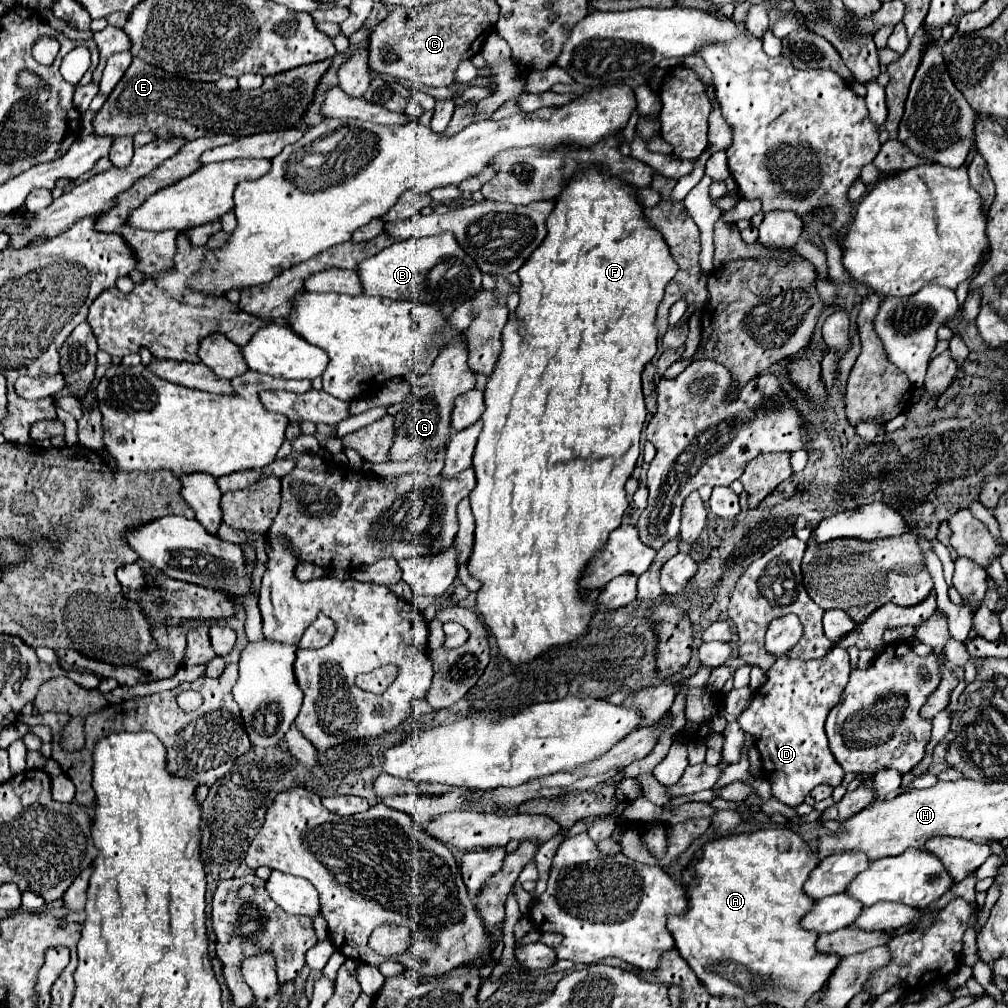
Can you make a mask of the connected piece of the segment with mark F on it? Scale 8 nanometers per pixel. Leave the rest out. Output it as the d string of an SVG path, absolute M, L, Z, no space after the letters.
M589 167L577 171L573 179L569 179L567 187L563 187L563 191L557 195L555 207L547 217L547 237L517 271L521 279L521 301L517 305L517 311L503 327L503 353L497 361L495 375L489 377L485 387L485 425L473 455L477 487L471 493L471 509L477 521L477 529L473 555L467 565L469 573L483 583L483 587L477 591L477 607L497 639L501 655L507 657L511 663L527 663L557 643L573 641L589 625L589 617L593 615L593 607L597 605L599 593L595 593L593 597L589 595L587 599L587 595L583 595L581 587L577 585L587 563L601 551L609 533L621 525L623 513L629 507L625 499L625 483L631 477L639 457L639 435L647 415L641 391L641 373L657 353L657 305L665 295L665 285L673 279L677 269L679 267L673 261L663 235L653 229L653 225L645 219L643 205L637 199L637 189L625 183L623 179L611 177L603 167Z

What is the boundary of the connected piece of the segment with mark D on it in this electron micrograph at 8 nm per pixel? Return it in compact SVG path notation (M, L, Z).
M833 647L825 657L811 659L811 661L781 657L767 671L767 683L755 691L751 705L739 717L741 729L755 737L757 749L761 753L761 763L763 763L761 771L763 771L763 777L771 783L771 795L789 807L801 805L813 787L821 783L837 787L845 777L845 771L829 751L827 735L825 735L825 719L829 711L839 703L841 693L849 681L849 673L851 673L849 655L841 647Z

